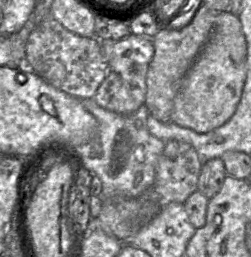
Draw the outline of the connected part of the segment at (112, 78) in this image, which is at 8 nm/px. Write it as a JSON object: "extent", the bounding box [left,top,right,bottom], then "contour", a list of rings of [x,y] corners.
{"extent":[94,34,154,114],"contour":[[[130,34],[120,40],[100,40],[108,62],[108,72],[94,96],[103,108],[119,114],[131,114],[145,104],[146,75],[154,55],[153,37]]]}

